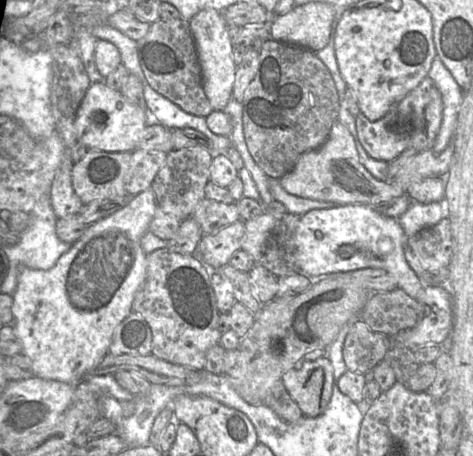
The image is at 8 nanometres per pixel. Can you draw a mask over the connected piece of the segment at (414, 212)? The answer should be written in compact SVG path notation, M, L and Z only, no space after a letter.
M444 199L441 202L426 204L412 201L398 221L405 235L410 237L426 227L435 225L445 217L448 217L448 205Z

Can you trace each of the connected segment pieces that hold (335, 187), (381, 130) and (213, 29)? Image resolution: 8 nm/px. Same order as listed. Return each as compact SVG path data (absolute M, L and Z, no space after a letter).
M338 120L333 124L326 142L319 148L304 153L294 168L279 181L284 190L292 195L342 205L363 204L375 207L406 194L393 182L378 180L370 174L360 162L352 134Z
M426 76L417 87L394 104L381 119L370 121L360 112L355 117L355 125L359 141L368 155L376 160L391 162L408 148L414 148L418 152L432 150L442 118L441 93L434 81Z
M205 9L190 21L190 28L196 43L198 59L202 70L203 90L214 110L223 111L232 98L236 64L233 60L233 46L228 34L228 24L222 12Z

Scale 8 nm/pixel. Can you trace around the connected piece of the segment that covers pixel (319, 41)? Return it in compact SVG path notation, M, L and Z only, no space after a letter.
M308 2L294 6L284 15L273 13L271 38L317 52L329 42L334 7L325 2Z

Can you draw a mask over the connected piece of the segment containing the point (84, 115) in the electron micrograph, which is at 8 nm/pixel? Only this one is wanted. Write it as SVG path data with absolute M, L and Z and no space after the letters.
M105 81L94 82L87 90L77 112L77 141L93 150L132 152L137 148L150 121L148 112L129 102L120 91L112 89Z

